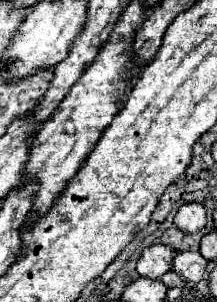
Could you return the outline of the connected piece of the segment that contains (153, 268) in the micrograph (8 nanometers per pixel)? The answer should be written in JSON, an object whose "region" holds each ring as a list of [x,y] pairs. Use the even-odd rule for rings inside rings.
{"region":[[[154,244],[154,246],[148,246],[138,264],[136,264],[136,270],[140,276],[144,278],[160,278],[164,272],[172,270],[172,256],[174,256],[174,250],[170,246],[164,246],[164,244]]]}

